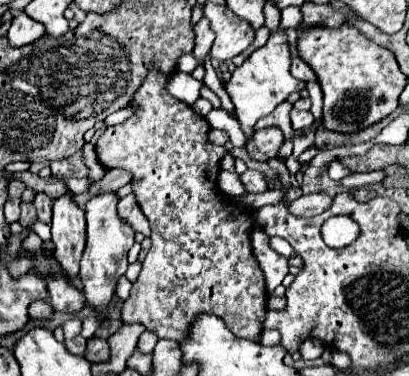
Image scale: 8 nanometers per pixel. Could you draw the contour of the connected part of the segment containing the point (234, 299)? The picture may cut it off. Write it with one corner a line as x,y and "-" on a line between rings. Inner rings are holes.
151,72
133,98
133,102
139,102
137,114
123,124
105,128
95,144
97,158
105,168
125,168
133,172
133,176
141,178
133,186
133,192
151,224
153,246
143,262
137,280
133,282
129,298
123,302
121,320
123,324
143,324
159,338
179,342
183,340
183,336
187,336
191,320
197,314
207,312
219,316
235,336
259,340
259,322
265,318
267,310
267,290
263,272
251,248
251,212
241,212
249,208
221,202
215,180
219,174
219,160
223,158
223,154
227,154
227,148
207,142
207,120
195,114
191,106
167,94
167,80
169,76

